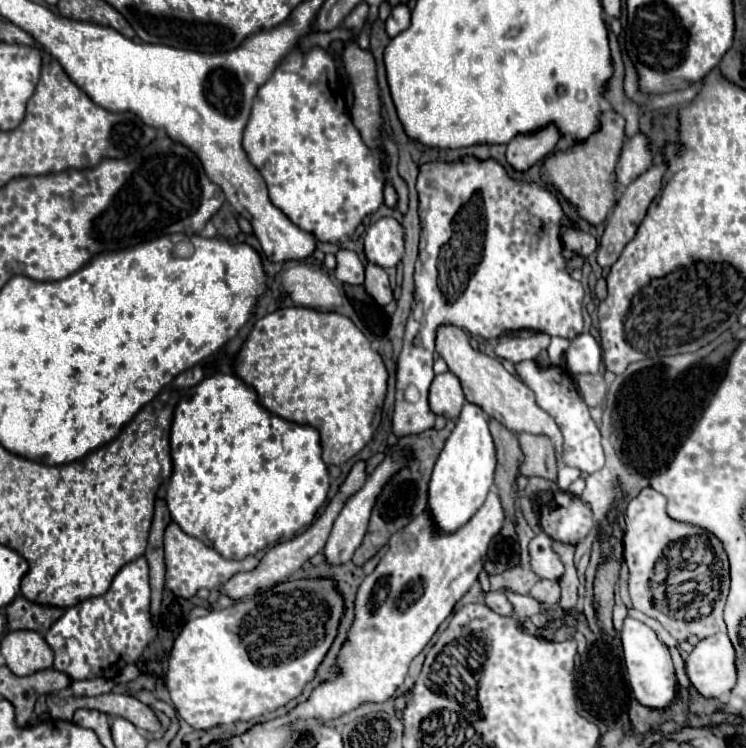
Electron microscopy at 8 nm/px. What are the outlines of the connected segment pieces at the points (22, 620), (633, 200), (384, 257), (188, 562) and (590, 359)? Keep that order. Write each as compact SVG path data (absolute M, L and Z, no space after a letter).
M18 595L8 605L8 609L4 609L4 613L8 613L8 629L32 629L44 635L50 629L50 625L62 617L64 609L38 605Z
M660 163L660 165L654 165L650 167L646 173L642 173L636 181L632 181L624 193L620 195L612 215L608 217L606 221L606 229L604 229L604 235L602 235L602 243L600 243L600 249L598 249L598 265L600 267L610 267L616 263L616 259L620 257L622 249L628 245L628 241L632 241L632 237L636 235L636 229L640 225L640 221L644 221L646 217L646 211L648 211L648 205L654 201L654 197L660 193L662 189L662 177L668 169L668 163Z
M392 217L378 219L366 231L364 251L368 261L384 269L396 267L404 255L404 227Z
M172 523L164 533L164 553L166 553L166 587L170 587L178 597L192 597L198 589L216 589L224 585L232 575L242 571L252 571L260 561L256 557L246 557L242 561L224 559L216 549L206 547L200 539L186 535L176 523Z
M582 333L570 341L566 353L566 367L570 373L598 373L600 369L600 345L590 333Z

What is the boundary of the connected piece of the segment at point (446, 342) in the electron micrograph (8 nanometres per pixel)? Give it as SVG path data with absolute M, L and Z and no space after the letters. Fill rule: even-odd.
M438 327L436 351L444 357L444 361L448 363L448 369L460 379L462 389L464 389L464 395L466 395L466 399L468 399L470 403L480 405L488 417L500 421L502 425L506 425L506 427L508 427L512 433L516 433L516 435L520 435L520 433L524 431L524 433L532 433L532 435L546 435L546 437L550 437L550 441L552 441L556 453L558 453L558 455L562 453L562 433L560 433L556 421L554 421L544 409L540 409L540 407L536 405L532 391L530 391L520 379L516 379L512 373L508 373L508 371L502 367L502 363L500 363L498 359L492 359L492 357L488 357L488 355L484 355L484 353L472 349L472 345L470 345L470 341L468 341L468 335L466 335L462 329L458 329L458 327Z

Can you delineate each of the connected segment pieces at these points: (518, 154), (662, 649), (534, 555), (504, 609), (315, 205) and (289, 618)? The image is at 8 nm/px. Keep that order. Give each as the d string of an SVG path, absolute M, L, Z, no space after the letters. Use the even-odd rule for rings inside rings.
M552 125L532 135L518 135L508 143L506 161L514 171L528 171L532 165L544 161L544 157L550 155L558 139L560 135Z
M632 617L624 619L620 639L622 639L625 679L633 696L638 699L640 705L648 709L664 711L670 703L674 703L676 689L678 689L678 679L674 673L674 665L672 665L668 647L656 637L656 633L648 625Z
M538 535L530 541L530 561L534 573L542 579L558 579L564 573L564 565L558 557L558 553L550 547L550 543L540 543Z
M496 591L496 593L488 593L488 595L484 595L486 597L486 605L492 609L492 611L496 611L496 613L500 613L500 615L504 615L504 617L516 617L516 611L514 611L514 607L512 607L512 603L508 601L508 597L504 595L504 593L500 593L500 591Z
M316 47L310 53L292 51L276 67L272 77L258 89L250 121L244 129L242 147L248 161L266 181L272 203L300 229L312 233L318 241L344 243L352 237L366 215L378 211L384 201L384 173L372 149L362 141L358 129L346 111L338 85L338 75L330 55Z
M316 577L278 583L248 601L188 621L174 641L166 673L166 687L178 715L194 729L212 729L216 725L252 721L288 705L316 677L320 663L336 639L344 609L344 597L336 589L336 581Z

